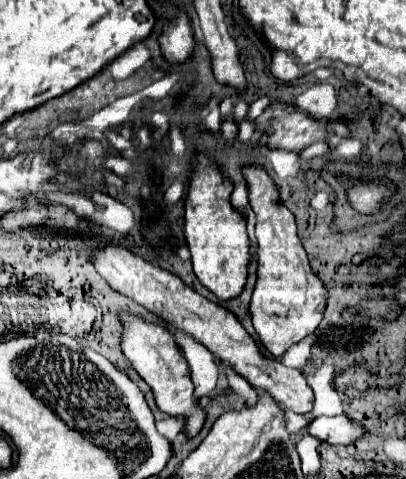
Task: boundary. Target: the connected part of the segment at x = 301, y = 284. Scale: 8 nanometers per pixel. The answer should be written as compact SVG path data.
M244 168L248 180L250 206L256 212L258 242L258 282L250 302L254 330L274 358L316 330L326 308L326 288L310 270L306 252L296 236L294 214L278 204L278 192L262 168Z

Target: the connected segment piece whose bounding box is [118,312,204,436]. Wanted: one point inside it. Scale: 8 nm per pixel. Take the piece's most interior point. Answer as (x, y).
(152, 350)

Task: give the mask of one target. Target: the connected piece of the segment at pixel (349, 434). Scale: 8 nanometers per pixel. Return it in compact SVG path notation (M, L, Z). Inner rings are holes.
M318 416L312 420L308 432L328 444L354 444L366 430L358 420L348 416Z

